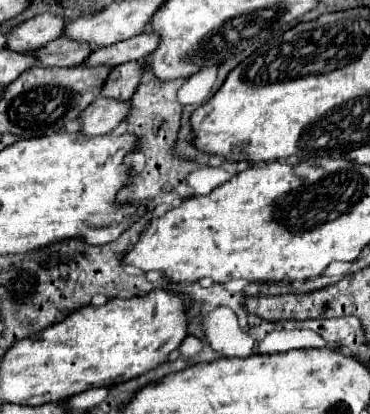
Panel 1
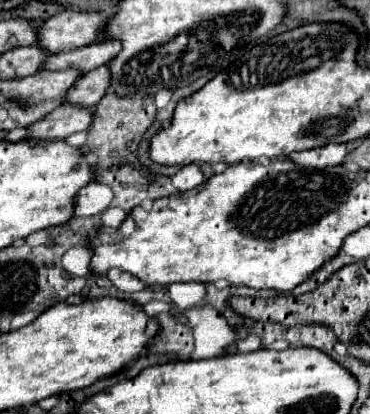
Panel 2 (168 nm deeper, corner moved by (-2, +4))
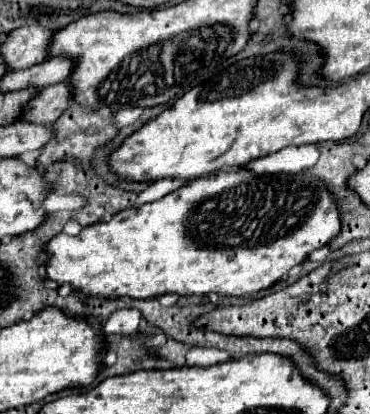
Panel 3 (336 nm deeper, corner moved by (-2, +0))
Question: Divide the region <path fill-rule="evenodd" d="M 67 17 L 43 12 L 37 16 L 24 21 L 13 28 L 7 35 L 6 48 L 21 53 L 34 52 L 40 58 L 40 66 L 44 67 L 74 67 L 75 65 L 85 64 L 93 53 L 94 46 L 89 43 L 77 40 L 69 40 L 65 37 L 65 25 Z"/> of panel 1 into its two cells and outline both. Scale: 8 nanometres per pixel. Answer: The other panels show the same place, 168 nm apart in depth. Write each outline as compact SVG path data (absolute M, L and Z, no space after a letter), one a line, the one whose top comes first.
M43 12L13 28L7 35L6 48L21 53L41 50L51 41L65 36L67 17Z
M59 37L51 41L41 50L34 51L40 58L40 66L44 67L74 67L85 64L93 53L94 46L77 40L69 40L69 37Z

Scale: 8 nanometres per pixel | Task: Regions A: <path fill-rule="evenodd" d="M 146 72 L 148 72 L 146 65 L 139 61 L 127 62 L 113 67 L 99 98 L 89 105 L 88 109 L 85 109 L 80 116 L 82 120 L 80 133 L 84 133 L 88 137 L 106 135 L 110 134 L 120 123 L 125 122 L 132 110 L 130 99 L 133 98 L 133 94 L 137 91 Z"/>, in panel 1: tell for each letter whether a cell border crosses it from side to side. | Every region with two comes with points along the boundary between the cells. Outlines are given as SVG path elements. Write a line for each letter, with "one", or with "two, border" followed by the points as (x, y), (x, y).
A: two, border (100, 96), (115, 98), (129, 100)

